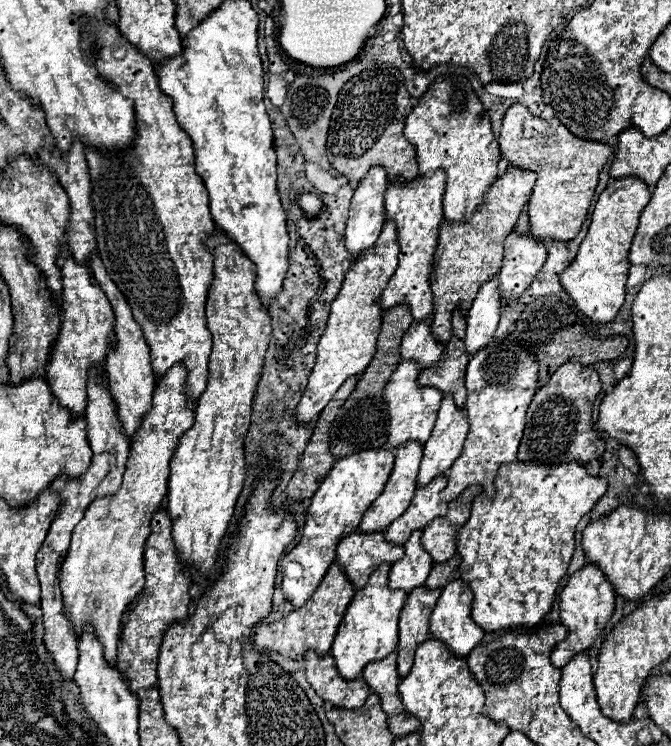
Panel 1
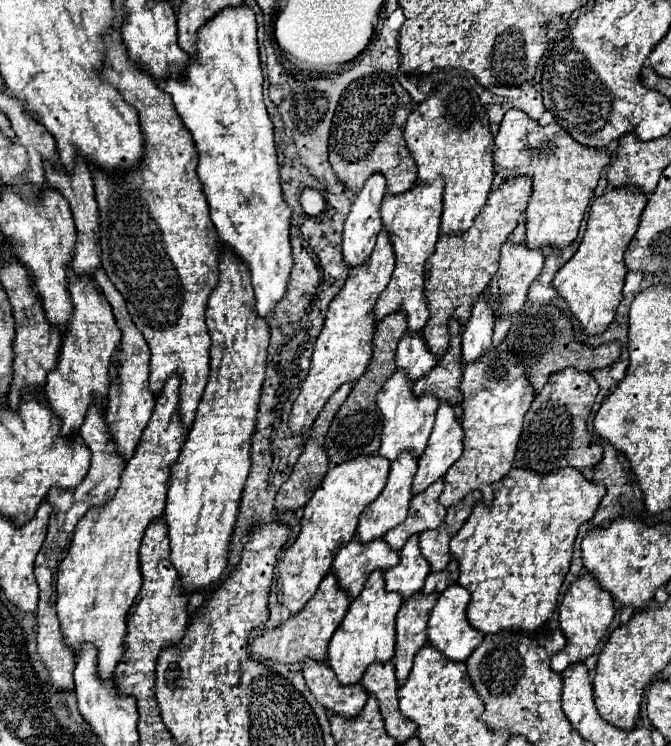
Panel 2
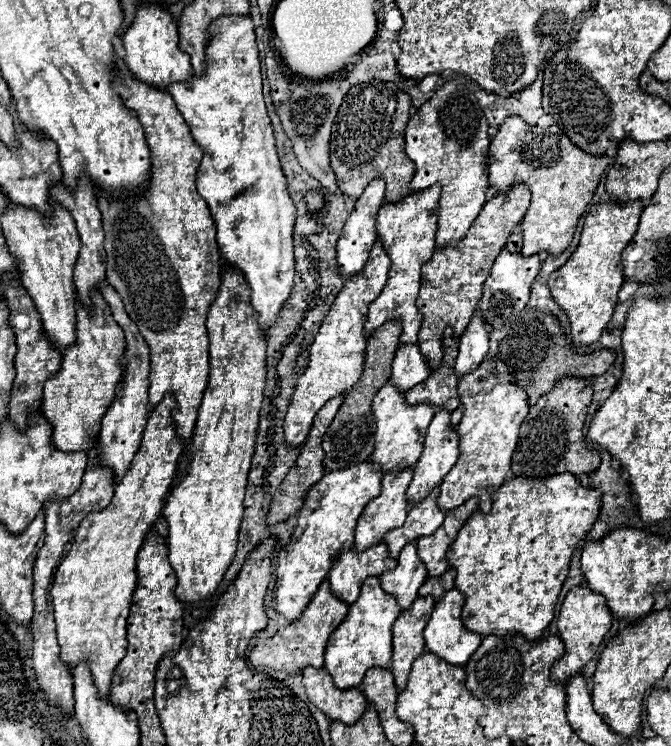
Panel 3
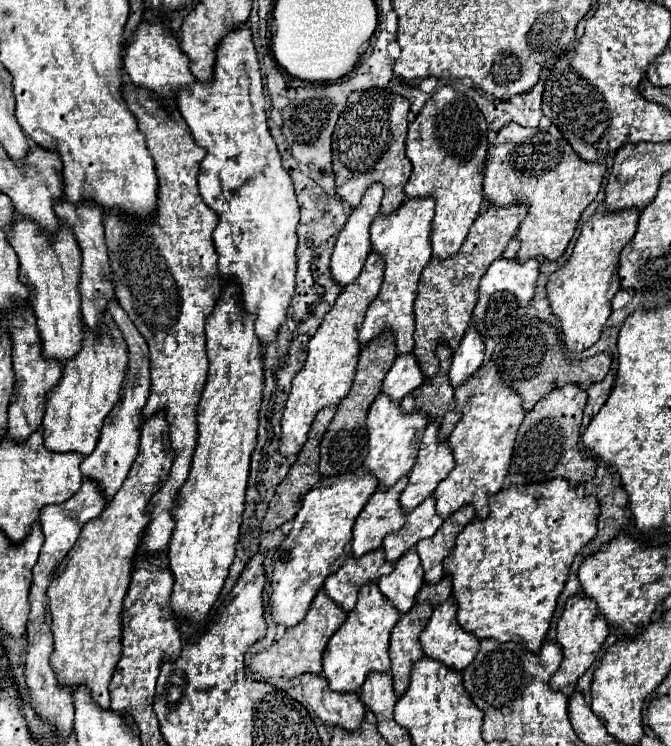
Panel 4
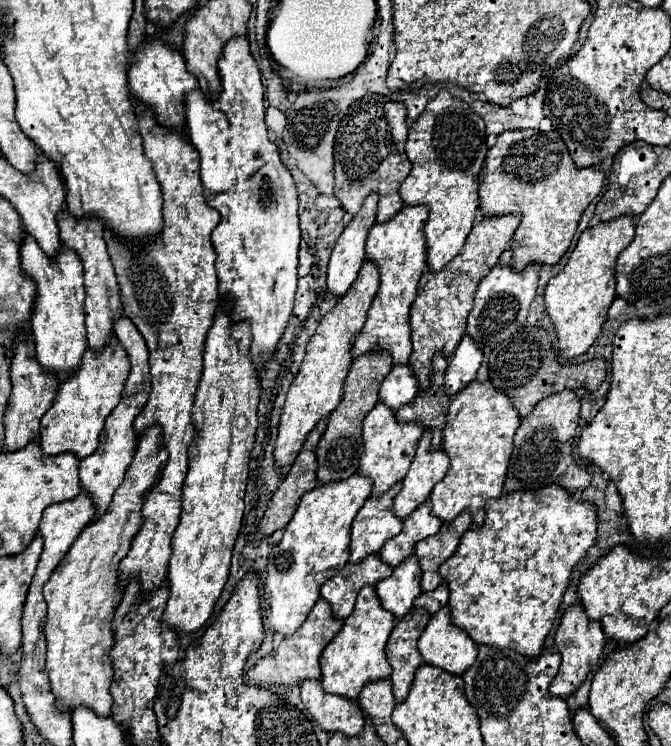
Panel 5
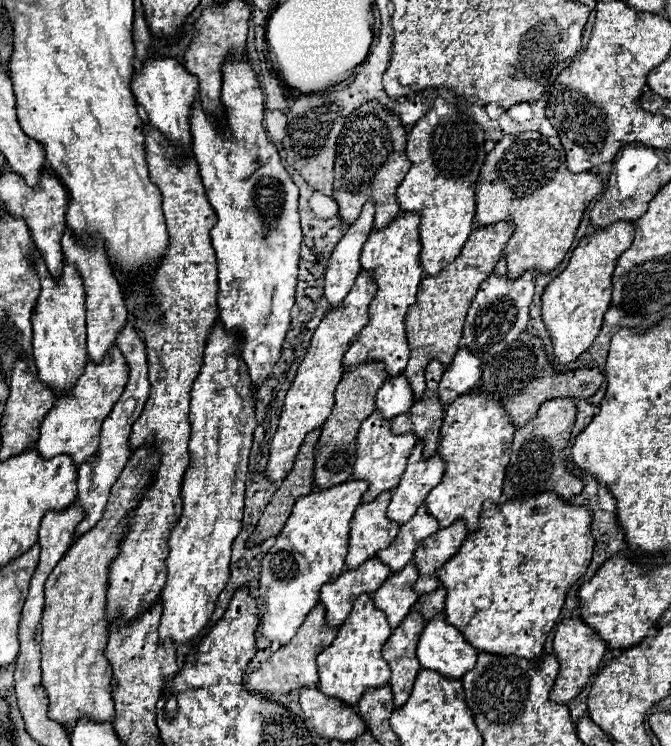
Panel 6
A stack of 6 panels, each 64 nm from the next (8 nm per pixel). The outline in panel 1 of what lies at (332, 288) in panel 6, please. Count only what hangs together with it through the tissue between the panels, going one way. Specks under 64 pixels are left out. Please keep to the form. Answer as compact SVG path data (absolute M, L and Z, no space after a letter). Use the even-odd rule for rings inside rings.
M374 166L354 190L350 202L350 218L346 222L346 248L352 258L374 246L386 220L384 190L388 174L382 166Z

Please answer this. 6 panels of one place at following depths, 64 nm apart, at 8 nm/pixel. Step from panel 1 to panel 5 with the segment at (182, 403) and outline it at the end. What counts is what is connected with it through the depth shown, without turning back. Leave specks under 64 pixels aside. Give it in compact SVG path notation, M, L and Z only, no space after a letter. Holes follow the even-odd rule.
M156 424L148 428L136 448L136 456L124 476L124 482L114 492L112 504L106 514L90 522L76 538L68 554L52 572L52 578L44 584L44 598L48 602L46 632L46 672L50 676L52 692L58 696L58 706L76 710L80 704L98 712L98 716L110 716L112 696L108 692L112 682L112 658L114 612L122 598L122 586L118 576L118 564L126 558L134 536L142 526L142 502L146 492L152 490L168 460L168 450L162 448L162 428Z

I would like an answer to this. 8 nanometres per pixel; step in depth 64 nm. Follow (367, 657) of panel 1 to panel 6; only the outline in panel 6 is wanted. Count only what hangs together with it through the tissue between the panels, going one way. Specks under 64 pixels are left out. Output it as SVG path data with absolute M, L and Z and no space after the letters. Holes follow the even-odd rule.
M366 592L358 596L350 616L340 626L336 640L318 656L318 672L320 672L318 688L324 694L342 700L348 706L356 706L366 688L384 686L390 680L390 666L382 658L382 646L386 644L390 634L392 630L390 624L386 622L386 614L382 614L374 606L372 594Z

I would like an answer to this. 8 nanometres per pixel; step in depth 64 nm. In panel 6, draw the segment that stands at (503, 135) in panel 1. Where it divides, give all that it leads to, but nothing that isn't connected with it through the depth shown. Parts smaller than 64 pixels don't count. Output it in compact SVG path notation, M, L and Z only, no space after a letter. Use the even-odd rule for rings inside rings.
M522 132L522 134L506 134L496 142L494 150L488 152L478 182L476 182L476 222L478 226L514 220L516 230L508 240L506 260L510 278L518 278L526 270L538 268L540 272L554 270L570 250L574 242L574 234L582 220L586 206L602 192L602 178L594 172L572 174L566 166L566 152L560 144L558 136L542 136L540 132Z

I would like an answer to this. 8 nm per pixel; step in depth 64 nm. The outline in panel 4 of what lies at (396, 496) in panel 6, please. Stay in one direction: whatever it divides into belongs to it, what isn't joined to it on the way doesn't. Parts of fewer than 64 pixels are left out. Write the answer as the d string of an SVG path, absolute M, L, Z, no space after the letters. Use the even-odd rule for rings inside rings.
M440 418L432 420L424 432L416 464L410 472L406 490L400 494L400 506L408 514L424 502L454 468L454 454L448 440L440 440Z

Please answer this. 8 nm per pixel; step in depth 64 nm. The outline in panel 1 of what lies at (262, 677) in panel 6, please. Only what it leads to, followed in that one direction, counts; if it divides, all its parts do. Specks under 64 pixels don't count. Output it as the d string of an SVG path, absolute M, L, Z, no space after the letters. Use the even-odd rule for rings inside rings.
M334 562L330 566L330 570L326 572L324 580L320 582L320 586L316 588L316 592L312 594L312 598L302 606L292 610L290 614L286 614L284 620L276 620L272 624L260 624L254 636L254 646L256 648L268 648L268 650L276 650L282 656L302 656L306 650L314 648L318 654L326 654L332 648L336 630L340 626L340 620L344 618L344 612L350 604L350 600L354 598L354 586L350 584L344 568Z

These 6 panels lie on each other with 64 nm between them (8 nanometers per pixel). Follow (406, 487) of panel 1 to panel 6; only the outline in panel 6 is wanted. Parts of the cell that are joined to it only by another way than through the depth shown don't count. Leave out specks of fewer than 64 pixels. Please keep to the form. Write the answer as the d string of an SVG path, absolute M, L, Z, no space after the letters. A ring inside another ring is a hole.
M392 490L380 494L376 500L360 504L350 522L350 544L346 566L358 568L368 558L376 556L378 550L384 550L398 534L400 524L392 522L386 516Z

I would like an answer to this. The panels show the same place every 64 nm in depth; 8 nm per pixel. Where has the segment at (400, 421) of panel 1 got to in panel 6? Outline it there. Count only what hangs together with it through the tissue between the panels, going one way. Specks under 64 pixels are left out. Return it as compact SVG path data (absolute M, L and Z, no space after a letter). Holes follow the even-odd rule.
M372 412L360 426L358 430L358 450L356 450L356 466L352 472L352 480L366 480L368 482L368 492L362 496L362 502L372 502L376 496L380 496L386 490L392 490L398 486L400 476L406 470L408 456L412 454L416 446L416 434L414 432L404 432L404 434L394 434L392 432L392 420L386 420L382 412Z

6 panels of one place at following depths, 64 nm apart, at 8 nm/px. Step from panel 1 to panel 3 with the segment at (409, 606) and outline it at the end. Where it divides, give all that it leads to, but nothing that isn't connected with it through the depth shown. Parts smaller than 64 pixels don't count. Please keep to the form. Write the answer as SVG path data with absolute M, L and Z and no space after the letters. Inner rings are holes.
M432 596L416 598L408 610L402 610L394 622L394 654L392 654L392 672L396 686L402 690L408 682L412 662L424 652L424 626L428 622L436 600Z

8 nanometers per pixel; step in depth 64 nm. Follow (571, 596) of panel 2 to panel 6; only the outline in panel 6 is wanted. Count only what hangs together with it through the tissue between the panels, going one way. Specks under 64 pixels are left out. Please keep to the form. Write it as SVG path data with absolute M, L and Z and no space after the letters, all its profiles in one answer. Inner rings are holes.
M566 614L554 634L554 652L560 660L560 672L558 672L554 688L550 692L550 700L568 704L572 698L576 698L580 694L584 684L598 672L598 664L606 652L606 644L596 634L596 630L592 626L588 626L580 616Z

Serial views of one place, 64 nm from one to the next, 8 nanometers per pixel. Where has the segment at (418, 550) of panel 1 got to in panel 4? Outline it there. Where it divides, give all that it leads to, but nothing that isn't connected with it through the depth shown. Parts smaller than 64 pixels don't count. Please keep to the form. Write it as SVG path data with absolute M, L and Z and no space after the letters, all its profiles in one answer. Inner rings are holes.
M406 550L404 556L396 562L394 572L378 580L380 592L400 612L408 612L414 606L416 594L422 588L422 584L424 584L424 570L414 550Z

